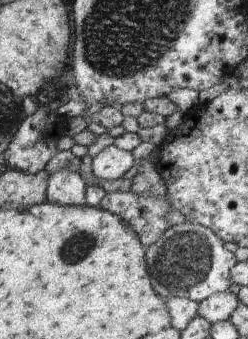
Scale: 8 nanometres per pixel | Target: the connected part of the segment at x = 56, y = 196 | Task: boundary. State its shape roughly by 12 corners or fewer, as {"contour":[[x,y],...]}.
{"contour":[[74,168],[49,173],[46,202],[86,204],[86,185]]}

